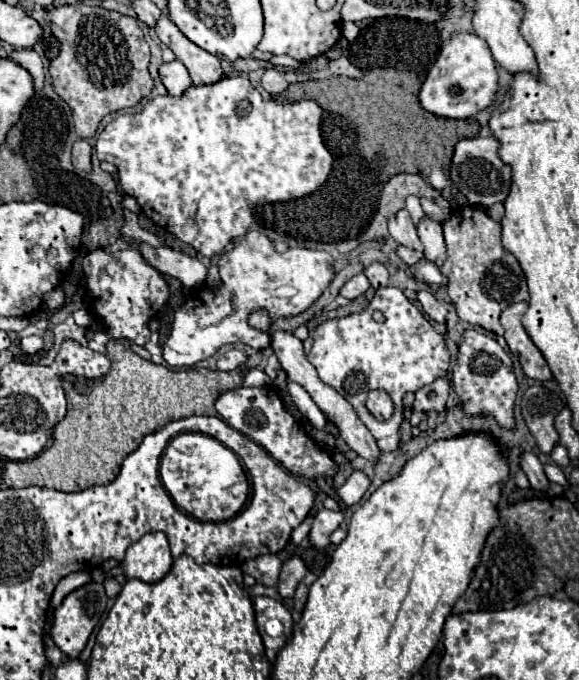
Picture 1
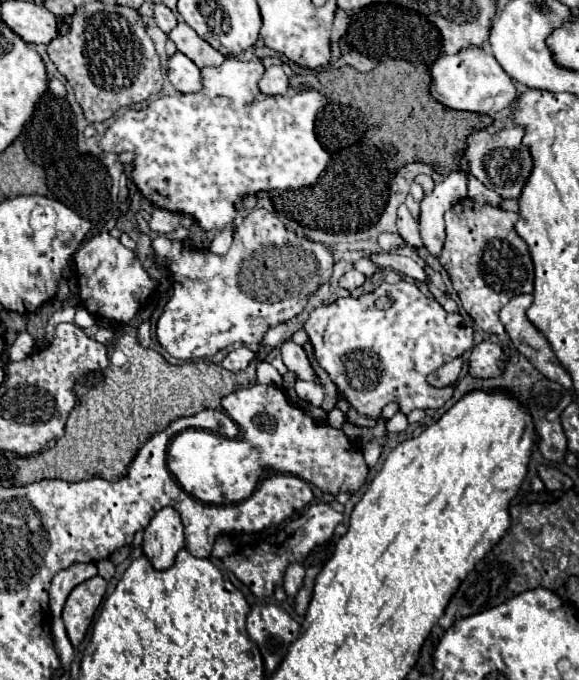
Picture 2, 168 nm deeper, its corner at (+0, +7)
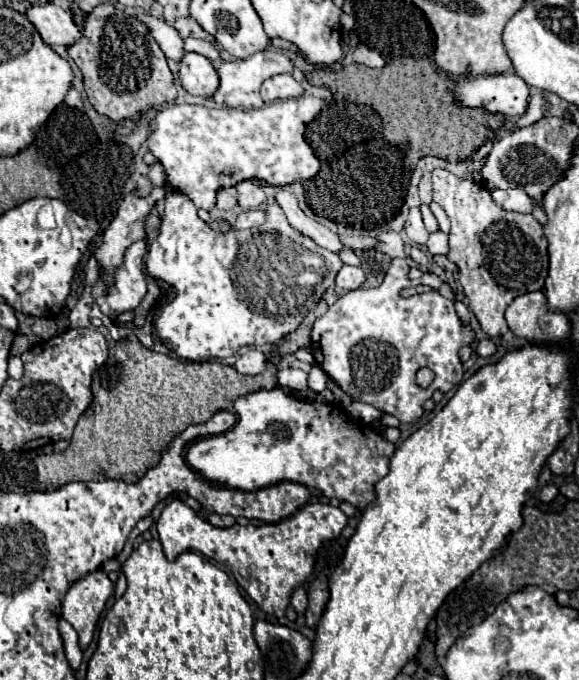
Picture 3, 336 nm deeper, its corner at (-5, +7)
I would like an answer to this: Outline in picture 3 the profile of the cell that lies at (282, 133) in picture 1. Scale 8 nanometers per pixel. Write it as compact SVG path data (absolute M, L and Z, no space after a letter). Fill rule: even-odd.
M301 96L260 109L172 105L160 109L148 123L148 149L164 165L166 185L184 193L198 209L212 211L216 193L236 183L258 179L268 185L288 185L312 179L322 161L306 143L306 125L320 113L324 101ZM228 155L228 157L226 157Z

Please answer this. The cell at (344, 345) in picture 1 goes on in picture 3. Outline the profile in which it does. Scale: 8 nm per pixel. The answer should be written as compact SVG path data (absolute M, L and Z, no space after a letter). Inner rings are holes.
M392 259L392 267L386 273L386 279L380 287L374 289L354 289L348 291L344 297L340 297L336 303L328 307L328 311L314 321L312 329L312 355L316 363L322 367L324 373L328 373L340 389L350 395L354 401L362 401L368 405L374 405L402 423L412 423L420 419L422 405L432 397L436 389L442 393L448 393L452 387L456 387L462 377L462 361L458 359L458 351L466 345L472 345L476 335L474 329L460 321L460 317L454 311L454 303L450 299L444 299L438 291L420 293L412 297L400 297L400 289L416 287L420 281L408 279L408 263L406 259ZM428 367L434 371L434 381L428 389L422 389L416 383L418 369Z

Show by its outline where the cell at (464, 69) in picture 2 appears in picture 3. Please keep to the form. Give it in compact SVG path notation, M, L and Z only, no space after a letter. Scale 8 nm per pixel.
M516 73L452 77L452 95L464 107L482 107L506 117L522 115L528 107L530 87Z

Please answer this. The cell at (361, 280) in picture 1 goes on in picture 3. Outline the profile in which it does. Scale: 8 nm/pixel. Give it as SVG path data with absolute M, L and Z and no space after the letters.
M344 265L336 275L336 285L342 289L358 289L366 281L366 273L360 267Z

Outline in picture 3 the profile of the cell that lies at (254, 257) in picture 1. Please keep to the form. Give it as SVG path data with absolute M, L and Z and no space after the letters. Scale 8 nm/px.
M172 193L166 195L164 199L164 215L162 215L162 225L158 231L158 237L148 245L148 261L146 261L146 269L154 279L164 279L168 285L176 287L176 297L172 303L168 303L162 309L162 315L156 319L156 333L162 339L162 343L176 353L182 359L190 359L190 361L204 361L204 359L224 359L230 355L238 353L238 347L242 345L266 345L266 343L276 343L278 339L282 339L284 335L296 331L296 327L302 323L302 319L306 317L306 313L310 309L316 307L316 303L322 299L324 291L334 285L334 277L336 273L342 269L342 261L336 253L326 251L322 247L318 247L310 237L300 235L296 229L290 227L282 207L278 203L274 203L274 207L270 205L270 209L266 207L266 223L260 225L258 229L248 229L248 231L228 231L228 233L216 233L212 231L198 215L196 215L196 207L192 205L192 201L188 201L188 197L184 197L182 193Z

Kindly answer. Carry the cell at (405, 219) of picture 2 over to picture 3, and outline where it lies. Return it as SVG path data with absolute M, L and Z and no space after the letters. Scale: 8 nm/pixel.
M412 207L410 209L410 215L406 219L406 225L404 225L404 231L406 231L406 237L414 243L418 243L420 247L426 245L428 241L428 231L422 223L422 217L420 217L420 209L418 207Z

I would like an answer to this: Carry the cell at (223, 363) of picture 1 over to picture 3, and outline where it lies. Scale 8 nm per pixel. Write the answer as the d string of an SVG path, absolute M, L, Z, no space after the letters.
M250 349L248 353L244 353L236 359L234 369L242 375L256 375L256 373L264 371L264 363L266 363L264 353L258 351L258 349Z

